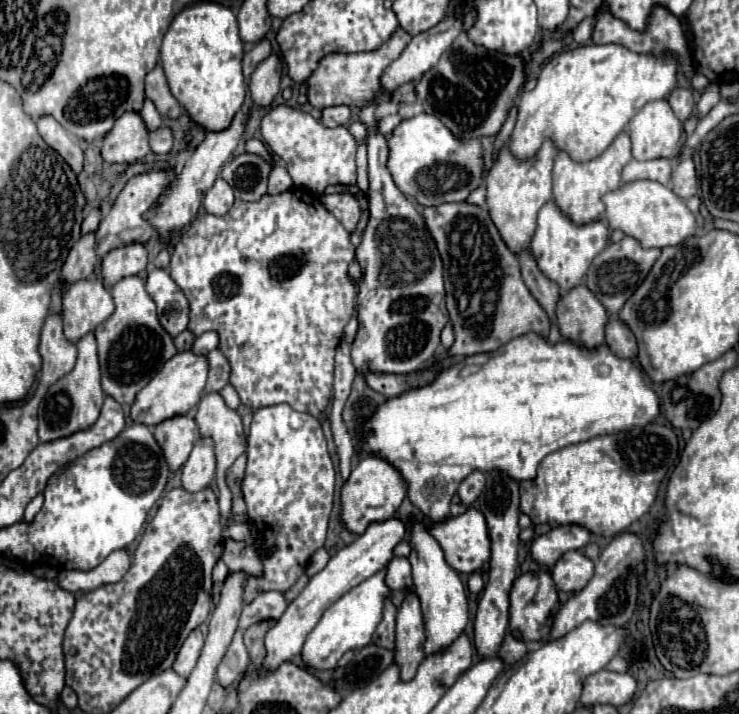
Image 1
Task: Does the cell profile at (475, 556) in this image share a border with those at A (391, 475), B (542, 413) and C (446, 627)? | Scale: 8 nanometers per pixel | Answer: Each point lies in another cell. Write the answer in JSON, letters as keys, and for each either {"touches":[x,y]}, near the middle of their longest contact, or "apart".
{"A":"apart","B":{"touches":[440,522]},"C":{"touches":[443,550]}}

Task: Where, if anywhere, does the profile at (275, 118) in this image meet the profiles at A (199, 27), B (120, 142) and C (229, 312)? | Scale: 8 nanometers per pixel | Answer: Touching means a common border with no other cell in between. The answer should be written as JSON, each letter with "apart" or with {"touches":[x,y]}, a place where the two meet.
{"A":"apart","B":"apart","C":{"touches":[307,191]}}

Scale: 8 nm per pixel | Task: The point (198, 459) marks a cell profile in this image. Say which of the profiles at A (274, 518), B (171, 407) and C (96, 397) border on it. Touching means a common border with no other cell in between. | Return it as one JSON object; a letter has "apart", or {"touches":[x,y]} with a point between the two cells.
{"A":"apart","B":"apart","C":"apart"}

